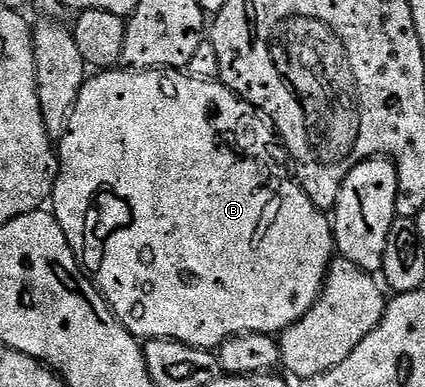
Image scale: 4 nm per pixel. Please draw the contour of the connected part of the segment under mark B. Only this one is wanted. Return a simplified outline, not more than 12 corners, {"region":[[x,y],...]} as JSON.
{"region":[[182,70],[91,75],[52,214],[139,341],[281,334],[332,220]]}

